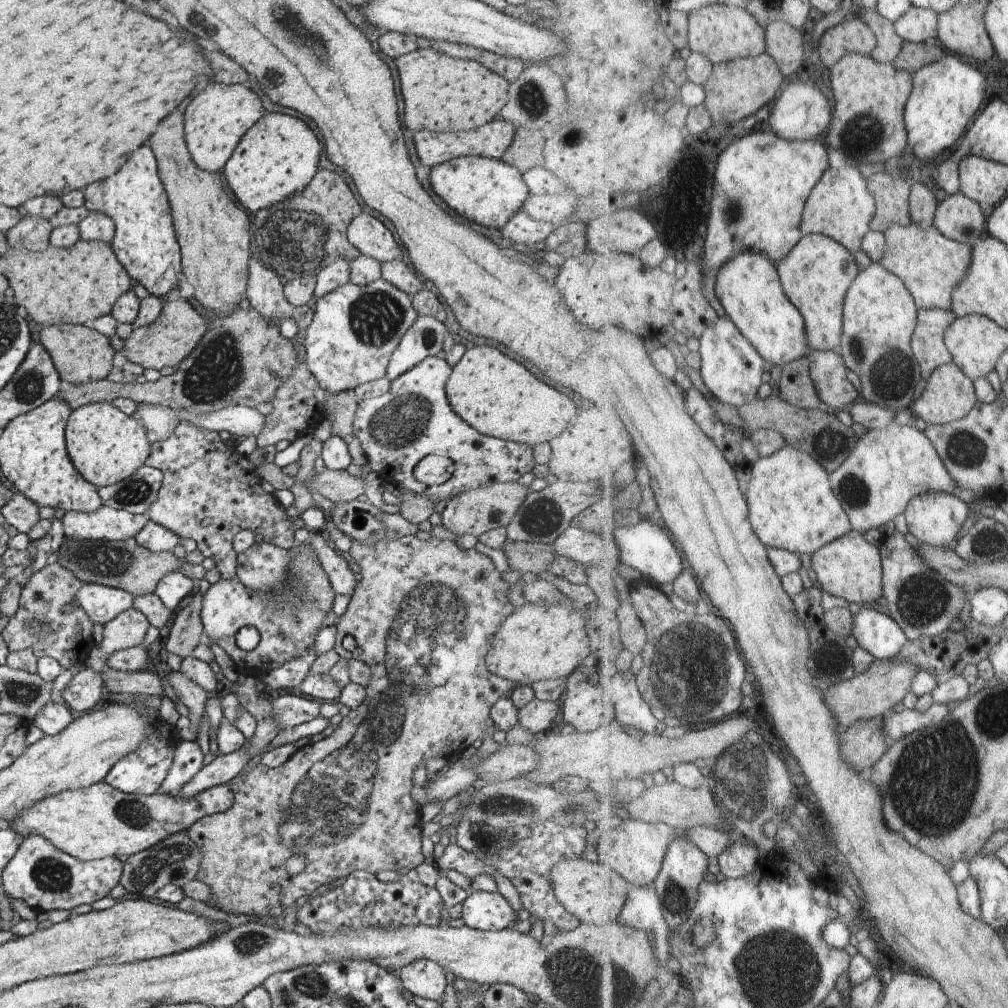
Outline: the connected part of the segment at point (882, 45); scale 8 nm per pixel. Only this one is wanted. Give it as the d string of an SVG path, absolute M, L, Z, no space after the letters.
M879 9L868 10L862 15L879 36L879 47L873 55L882 63L895 63L900 58L907 41L896 30L896 23L886 18Z

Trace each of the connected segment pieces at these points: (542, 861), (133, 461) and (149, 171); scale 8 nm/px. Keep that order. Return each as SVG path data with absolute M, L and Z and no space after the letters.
M546 820L546 822L534 822L530 826L530 836L521 839L510 848L504 848L500 854L480 855L462 849L457 844L445 848L443 856L434 863L441 874L454 869L474 881L478 874L490 874L498 872L504 878L508 878L518 890L521 904L532 916L544 921L551 920L556 926L556 931L570 932L576 928L576 919L568 914L568 910L560 904L553 891L550 872L557 862L564 858L583 856L590 854L595 829L591 826L583 826L578 822L570 826L562 826L559 821Z
M109 401L87 404L72 411L65 441L74 468L98 488L127 479L146 465L151 447L145 428Z
M150 146L138 148L114 176L90 184L84 194L84 206L89 212L103 212L114 221L115 235L110 242L111 247L135 284L144 286L151 295L161 298L178 289L182 281L178 278L181 250L168 197L158 178L156 158Z

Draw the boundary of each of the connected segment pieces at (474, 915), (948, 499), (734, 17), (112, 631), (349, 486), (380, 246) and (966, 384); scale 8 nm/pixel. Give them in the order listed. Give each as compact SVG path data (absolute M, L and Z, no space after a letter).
M474 890L462 904L462 920L473 929L497 931L514 920L516 911L498 891Z
M931 492L918 496L912 500L908 507L906 518L908 528L921 542L928 542L941 547L948 547L956 541L956 536L973 516L972 508L968 502L949 492Z
M713 4L692 13L690 48L694 48L694 52L706 52L718 64L746 56L760 56L768 53L767 29L747 8Z
M134 607L129 608L105 624L101 646L109 655L118 650L143 646L148 628L148 618Z
M326 469L316 473L306 484L310 492L319 492L335 502L350 502L364 493L364 479L350 475L346 470Z
M362 211L347 226L348 240L379 263L401 258L401 250L388 228L378 218Z
M954 363L938 368L931 376L926 391L914 405L914 412L928 424L946 424L966 418L981 402L976 381Z

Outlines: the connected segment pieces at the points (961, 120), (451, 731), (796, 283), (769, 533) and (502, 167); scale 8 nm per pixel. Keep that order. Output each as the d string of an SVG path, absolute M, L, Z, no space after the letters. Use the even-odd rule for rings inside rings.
M954 54L915 73L915 91L907 106L907 123L911 134L910 146L913 147L916 157L924 160L938 158L944 150L952 148L964 134L967 134L986 104L988 88L990 88L990 82L980 67Z
M408 535L402 536L397 539L391 539L390 541L382 540L382 542L376 542L376 544L366 544L365 542L358 542L358 540L352 541L352 546L349 550L349 553L352 555L353 566L358 569L359 574L357 574L356 579L356 588L354 588L354 592L351 594L351 600L347 607L347 610L340 618L336 619L336 629L337 633L335 636L335 645L333 649L338 654L339 658L346 659L358 659L364 662L364 664L368 664L370 666L370 670L372 672L372 682L368 684L366 687L366 698L364 702L358 706L358 708L351 709L347 716L343 716L342 721L334 727L334 732L330 734L330 736L325 737L323 740L318 742L310 742L308 745L304 745L300 749L298 749L286 762L284 762L281 766L270 768L266 766L266 764L257 764L257 766L253 769L249 769L248 771L244 771L235 776L235 778L231 781L230 786L234 789L234 793L236 799L234 804L222 813L213 814L210 816L206 816L195 822L188 830L188 836L192 839L192 842L195 847L200 848L200 852L202 852L202 860L200 861L200 866L198 866L198 874L196 874L196 879L202 880L208 884L210 888L210 900L208 900L207 904L212 907L218 907L224 912L229 912L231 914L248 914L252 916L255 914L258 918L262 918L262 916L280 916L283 914L283 910L288 908L291 904L294 904L298 898L302 898L302 896L311 895L316 888L320 888L322 885L330 884L331 882L335 882L340 878L346 878L350 876L352 872L356 870L370 870L372 874L380 873L384 870L388 870L388 872L394 872L394 870L399 871L402 868L416 868L418 865L422 864L422 862L427 861L422 855L421 842L423 837L420 835L420 817L419 817L419 806L413 800L411 796L412 786L414 785L414 770L420 765L425 764L426 762L434 757L445 753L446 748L451 751L458 750L460 746L468 750L468 746L476 742L476 740L486 740L495 733L496 724L491 718L491 708L492 705L502 697L510 697L512 691L517 687L516 683L513 683L511 680L506 680L505 678L500 678L499 676L493 675L486 668L485 656L492 646L492 639L496 634L496 631L499 629L500 624L504 622L505 618L508 618L512 612L514 612L515 607L512 606L510 601L508 600L508 588L509 584L502 578L502 574L498 572L496 567L494 566L494 562L489 557L488 554L484 552L478 552L474 548L461 549L455 540L448 539L440 539L438 537L432 536L432 538L428 540L421 540L417 538L416 535ZM344 636L353 636L354 640L356 640L356 649L352 650L352 652L346 650L342 645L342 640L344 640Z
M810 233L778 265L792 302L807 317L813 348L839 349L845 335L845 304L848 294L863 271L857 253L827 234Z
M788 445L772 456L761 457L753 466L753 478L746 493L751 504L751 521L769 547L790 549L810 559L815 552L855 529L843 500L836 494L829 469L817 457L794 446Z
M470 155L431 167L432 189L451 210L484 228L502 228L518 211L528 196L523 176L502 159Z

